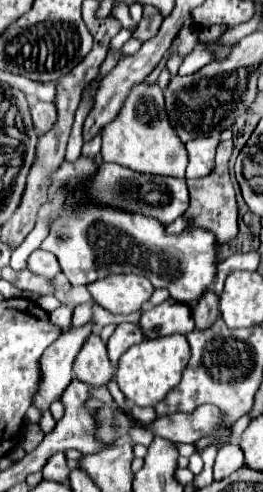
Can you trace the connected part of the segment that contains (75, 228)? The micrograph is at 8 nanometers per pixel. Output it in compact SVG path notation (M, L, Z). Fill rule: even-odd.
M82 207L78 211L60 211L48 237L40 245L58 257L62 273L72 285L88 285L108 273L142 273L154 287L166 287L172 299L194 305L194 301L212 285L216 273L214 235L202 229L168 235L154 217L120 213L116 209Z

